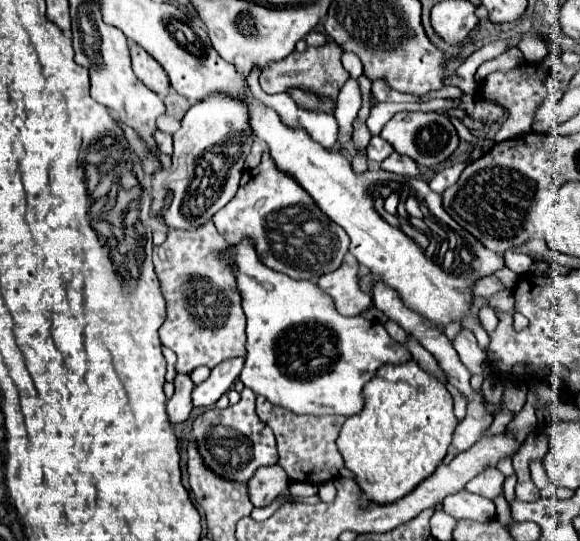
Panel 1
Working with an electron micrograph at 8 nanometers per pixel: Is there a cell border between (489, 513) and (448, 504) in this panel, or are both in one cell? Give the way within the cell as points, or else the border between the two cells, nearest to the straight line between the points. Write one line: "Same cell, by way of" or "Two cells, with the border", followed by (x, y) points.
Same cell, by way of (470, 508)

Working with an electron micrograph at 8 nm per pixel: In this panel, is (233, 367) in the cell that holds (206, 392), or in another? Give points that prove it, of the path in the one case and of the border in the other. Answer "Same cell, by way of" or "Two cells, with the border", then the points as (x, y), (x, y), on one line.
Same cell, by way of (227, 378)

